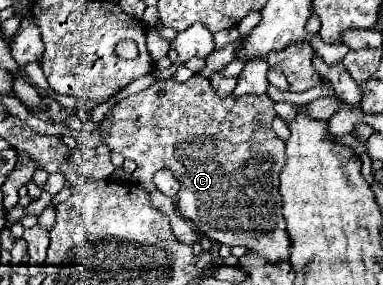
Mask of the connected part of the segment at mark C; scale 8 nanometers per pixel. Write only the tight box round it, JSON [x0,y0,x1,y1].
[97,74,289,264]

